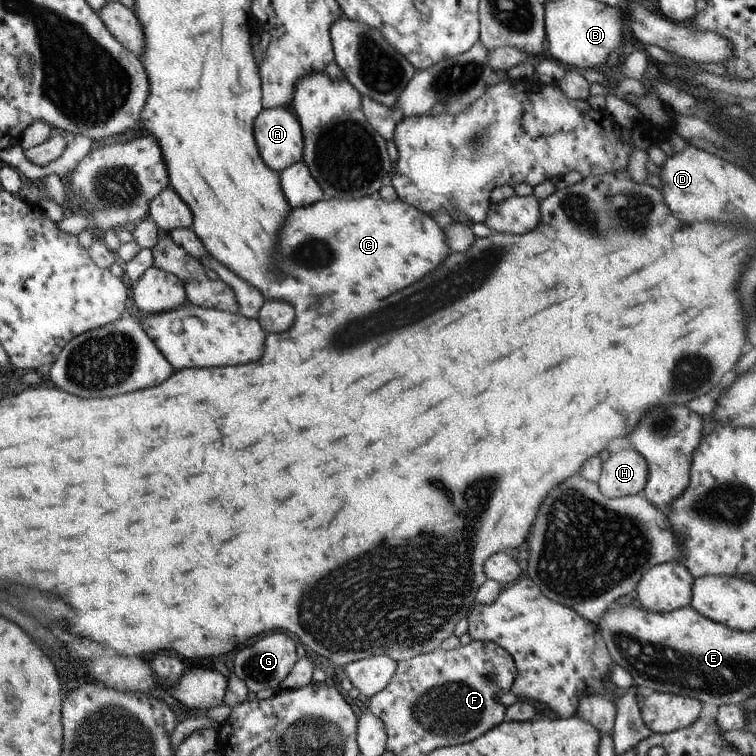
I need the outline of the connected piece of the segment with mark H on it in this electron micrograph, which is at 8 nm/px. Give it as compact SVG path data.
M631 448L610 453L601 463L598 484L599 492L609 498L636 495L647 480L645 459Z

